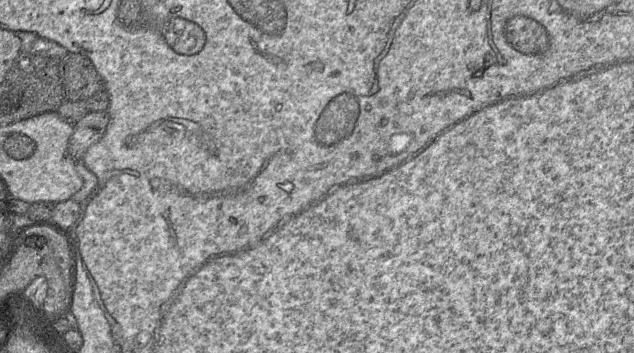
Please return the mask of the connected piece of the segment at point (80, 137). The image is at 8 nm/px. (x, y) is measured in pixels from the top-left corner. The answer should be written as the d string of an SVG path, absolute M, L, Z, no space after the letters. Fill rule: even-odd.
M90 111L74 126L68 142L68 150L75 160L82 160L87 149L100 140L109 123L107 111Z

